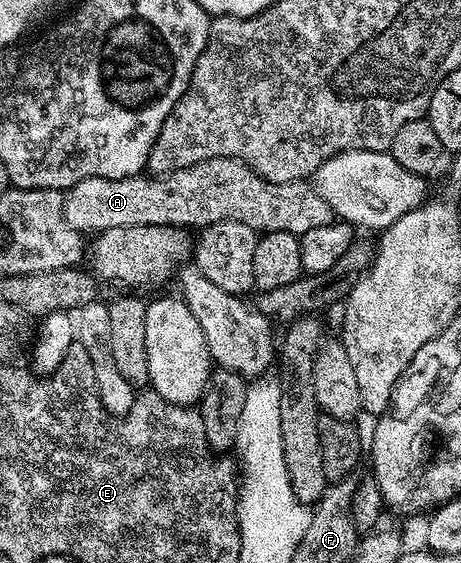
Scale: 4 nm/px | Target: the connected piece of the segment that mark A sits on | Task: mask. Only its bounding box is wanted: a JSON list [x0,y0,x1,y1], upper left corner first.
[63,161,307,236]

